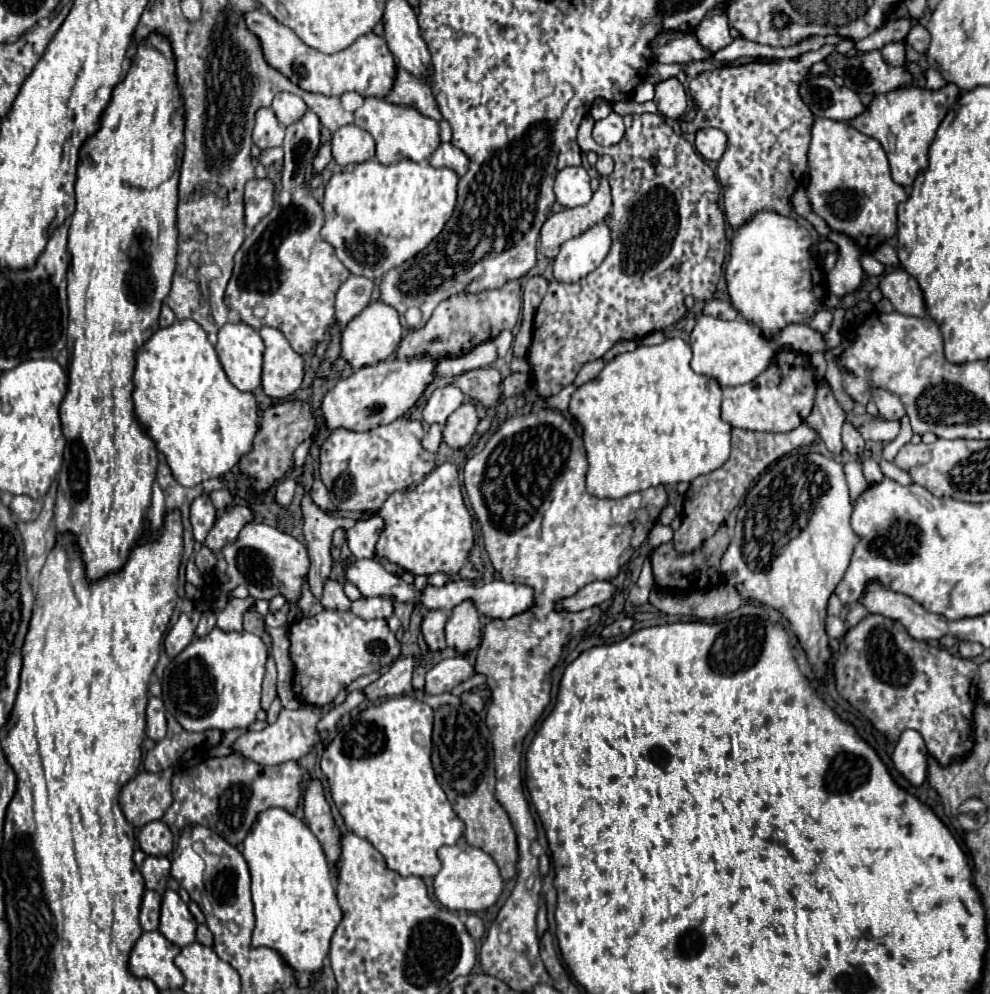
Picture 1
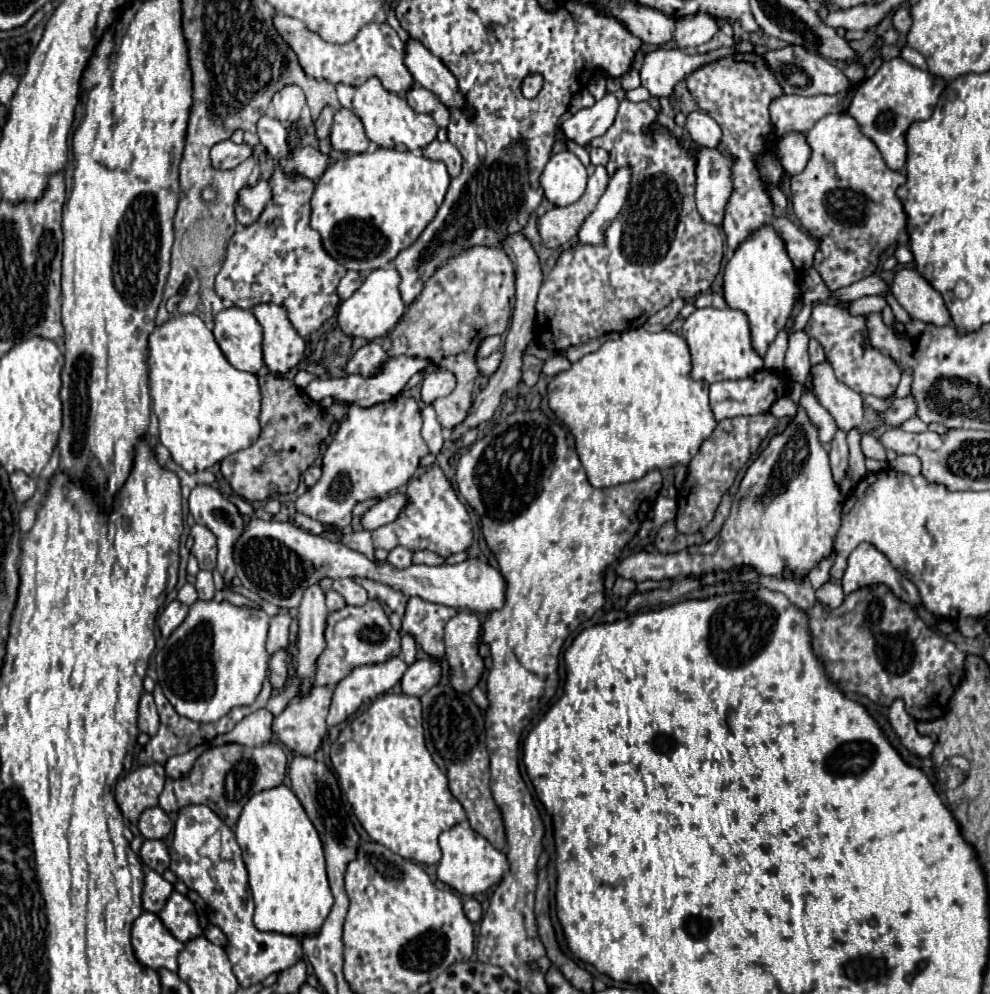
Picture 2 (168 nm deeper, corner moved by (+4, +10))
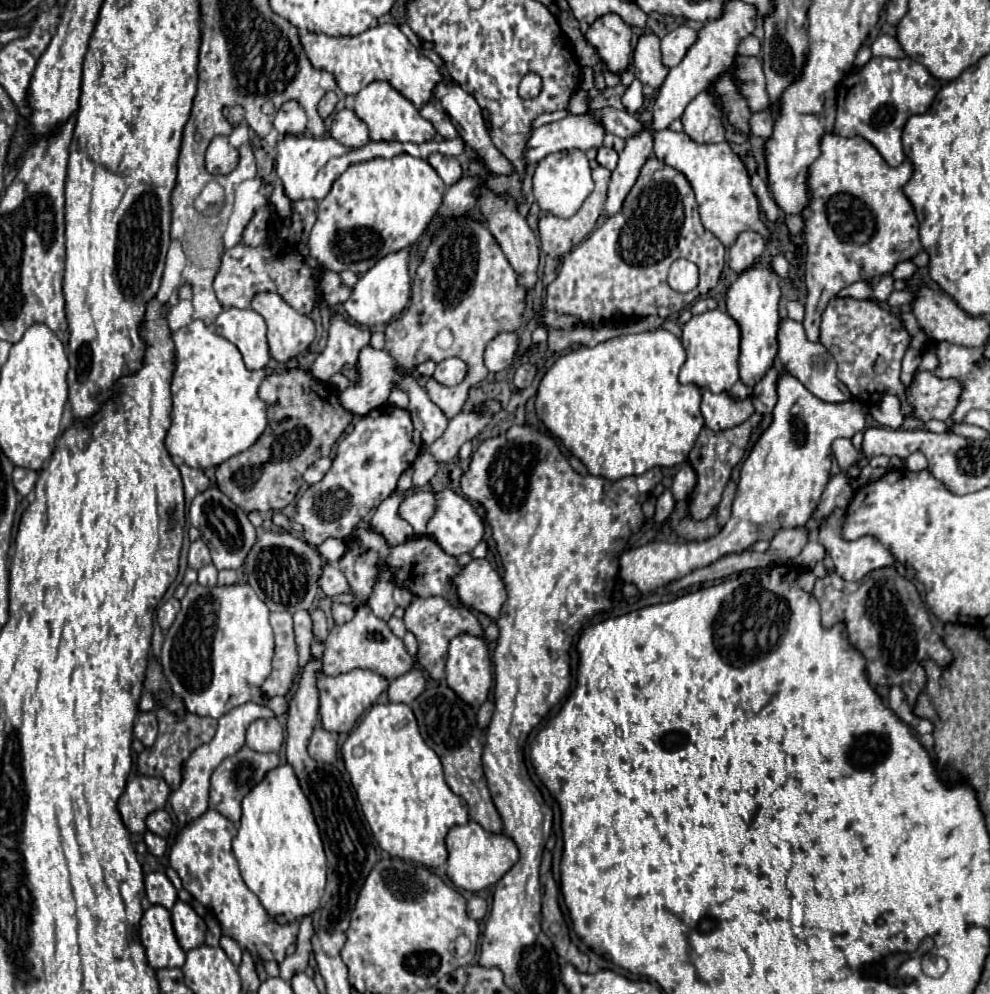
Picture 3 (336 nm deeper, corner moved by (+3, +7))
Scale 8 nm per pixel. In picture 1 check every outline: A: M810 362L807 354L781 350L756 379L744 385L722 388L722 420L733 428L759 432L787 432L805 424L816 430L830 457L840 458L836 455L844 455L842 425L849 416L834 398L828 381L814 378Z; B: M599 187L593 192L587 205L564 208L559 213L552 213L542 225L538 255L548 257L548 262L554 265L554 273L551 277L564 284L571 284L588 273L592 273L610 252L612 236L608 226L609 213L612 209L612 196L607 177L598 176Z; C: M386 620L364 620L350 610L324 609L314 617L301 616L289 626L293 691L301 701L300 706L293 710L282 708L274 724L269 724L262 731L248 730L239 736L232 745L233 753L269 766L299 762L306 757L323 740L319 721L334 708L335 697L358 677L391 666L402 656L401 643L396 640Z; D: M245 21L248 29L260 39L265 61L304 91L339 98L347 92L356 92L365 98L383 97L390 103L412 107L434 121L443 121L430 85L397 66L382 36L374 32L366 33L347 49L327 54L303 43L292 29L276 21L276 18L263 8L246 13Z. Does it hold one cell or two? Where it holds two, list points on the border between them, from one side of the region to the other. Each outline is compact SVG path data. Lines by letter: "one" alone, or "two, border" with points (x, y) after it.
A: two, border (817, 381), (814, 403), (805, 418), (805, 423)
B: two, border (607, 218), (604, 217), (580, 234), (569, 238), (559, 248), (551, 262)
C: two, border (301, 702), (320, 705), (327, 702), (332, 703)
D: two, border (397, 66), (395, 78), (385, 97)

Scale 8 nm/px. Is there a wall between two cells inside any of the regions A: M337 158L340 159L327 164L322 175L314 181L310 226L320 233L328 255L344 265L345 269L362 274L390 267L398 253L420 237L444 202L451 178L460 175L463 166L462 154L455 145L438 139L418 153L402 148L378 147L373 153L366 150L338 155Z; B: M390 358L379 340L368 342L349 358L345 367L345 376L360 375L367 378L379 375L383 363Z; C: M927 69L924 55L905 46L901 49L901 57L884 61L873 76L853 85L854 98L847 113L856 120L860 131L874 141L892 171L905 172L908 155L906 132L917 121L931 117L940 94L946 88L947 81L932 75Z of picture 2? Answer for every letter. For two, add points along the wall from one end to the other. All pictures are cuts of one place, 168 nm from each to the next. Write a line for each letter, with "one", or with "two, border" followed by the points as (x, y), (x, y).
A: two, border (419, 152), (428, 158), (440, 160), (451, 177)
B: one
C: two, border (900, 57), (920, 69), (926, 70)

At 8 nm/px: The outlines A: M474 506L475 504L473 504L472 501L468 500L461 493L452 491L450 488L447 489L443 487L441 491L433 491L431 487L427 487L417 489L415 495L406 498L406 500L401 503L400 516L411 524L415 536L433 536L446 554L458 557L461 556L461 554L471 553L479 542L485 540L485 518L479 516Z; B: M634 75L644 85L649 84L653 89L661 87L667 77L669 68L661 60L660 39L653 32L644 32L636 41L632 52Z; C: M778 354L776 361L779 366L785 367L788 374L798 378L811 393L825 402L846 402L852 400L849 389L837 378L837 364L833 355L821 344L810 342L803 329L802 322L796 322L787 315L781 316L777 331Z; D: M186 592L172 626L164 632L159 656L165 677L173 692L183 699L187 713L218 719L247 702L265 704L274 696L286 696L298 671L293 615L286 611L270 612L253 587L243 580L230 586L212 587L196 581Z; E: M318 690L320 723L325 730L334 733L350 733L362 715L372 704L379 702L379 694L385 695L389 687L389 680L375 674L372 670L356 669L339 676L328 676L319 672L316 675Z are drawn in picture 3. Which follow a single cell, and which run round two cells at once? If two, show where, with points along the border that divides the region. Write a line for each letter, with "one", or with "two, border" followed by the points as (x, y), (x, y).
A: two, border (435, 491), (436, 508), (427, 522), (426, 534)
B: one
C: one
D: two, border (270, 612), (269, 623), (274, 643), (271, 669), (260, 685), (260, 692), (266, 699)
E: one

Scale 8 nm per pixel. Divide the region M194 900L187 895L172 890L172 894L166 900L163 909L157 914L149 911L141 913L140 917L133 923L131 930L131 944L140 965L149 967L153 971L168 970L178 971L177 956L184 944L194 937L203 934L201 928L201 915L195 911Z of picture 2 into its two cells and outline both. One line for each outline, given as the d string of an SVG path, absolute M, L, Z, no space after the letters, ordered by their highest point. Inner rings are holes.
M172 890L163 909L157 913L162 924L176 939L186 944L190 939L203 934L201 915L195 911L194 900L187 895Z
M141 913L133 923L131 944L140 965L153 971L178 971L177 956L184 943L176 939L157 914Z

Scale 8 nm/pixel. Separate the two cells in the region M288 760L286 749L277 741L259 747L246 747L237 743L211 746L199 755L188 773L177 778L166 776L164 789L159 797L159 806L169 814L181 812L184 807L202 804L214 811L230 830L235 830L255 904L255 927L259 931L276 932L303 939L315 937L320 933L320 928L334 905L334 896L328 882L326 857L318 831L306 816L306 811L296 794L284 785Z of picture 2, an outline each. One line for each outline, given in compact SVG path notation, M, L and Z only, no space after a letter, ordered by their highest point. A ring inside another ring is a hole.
M277 741L259 747L246 747L237 743L211 746L199 755L188 773L177 778L166 776L159 806L169 814L181 812L184 807L202 804L214 811L230 830L235 830L244 805L252 795L284 784L288 760L286 749Z
M282 784L252 795L238 818L235 836L248 871L250 892L255 904L255 927L259 931L276 932L299 939L318 935L334 905L334 896L328 882L322 841L292 789Z

